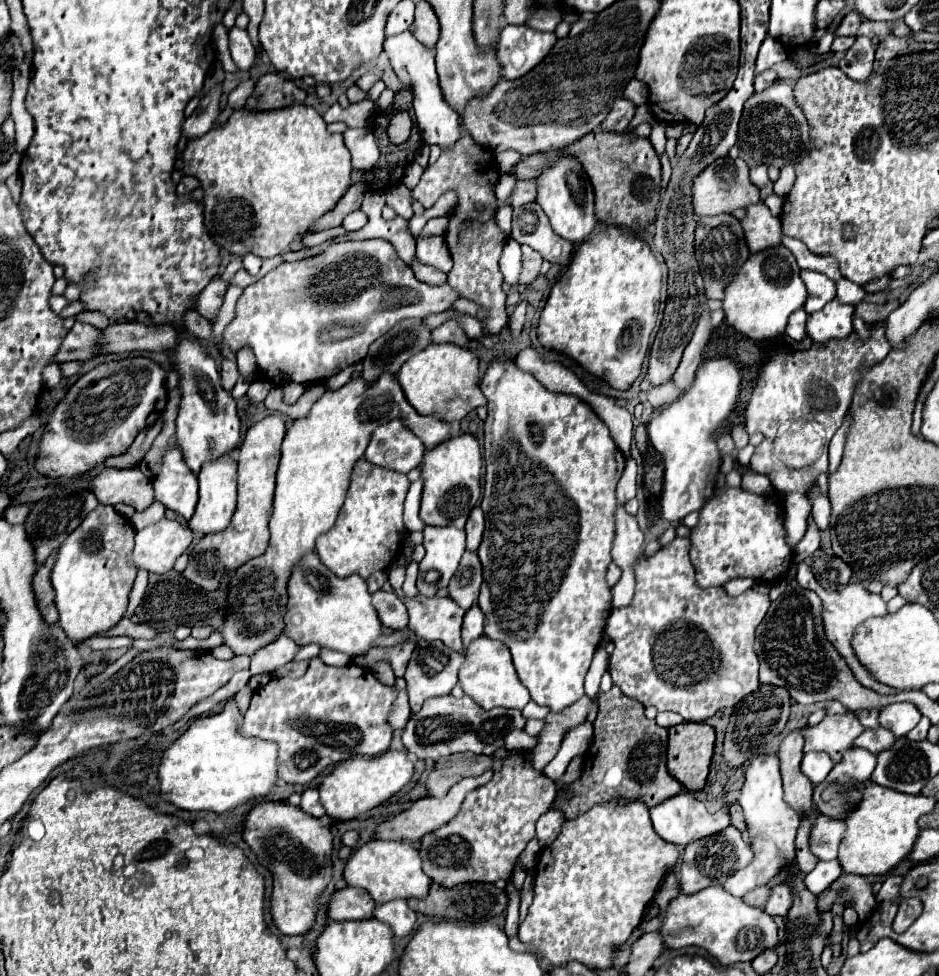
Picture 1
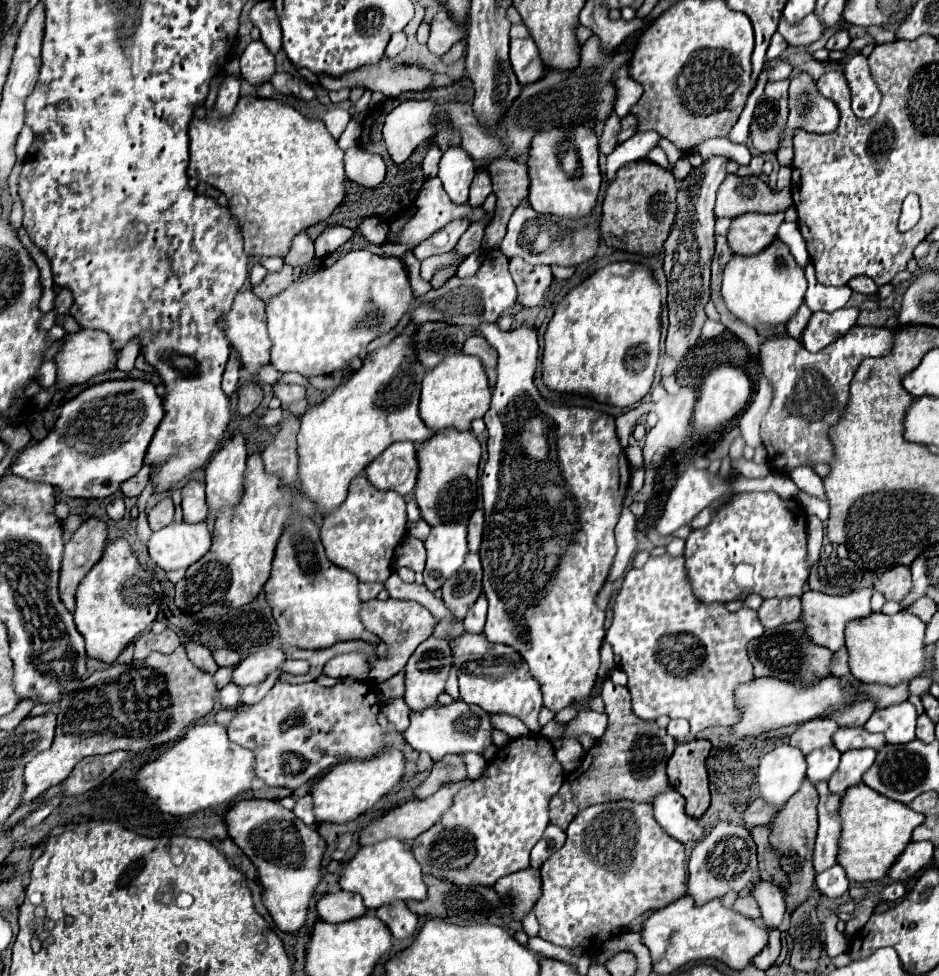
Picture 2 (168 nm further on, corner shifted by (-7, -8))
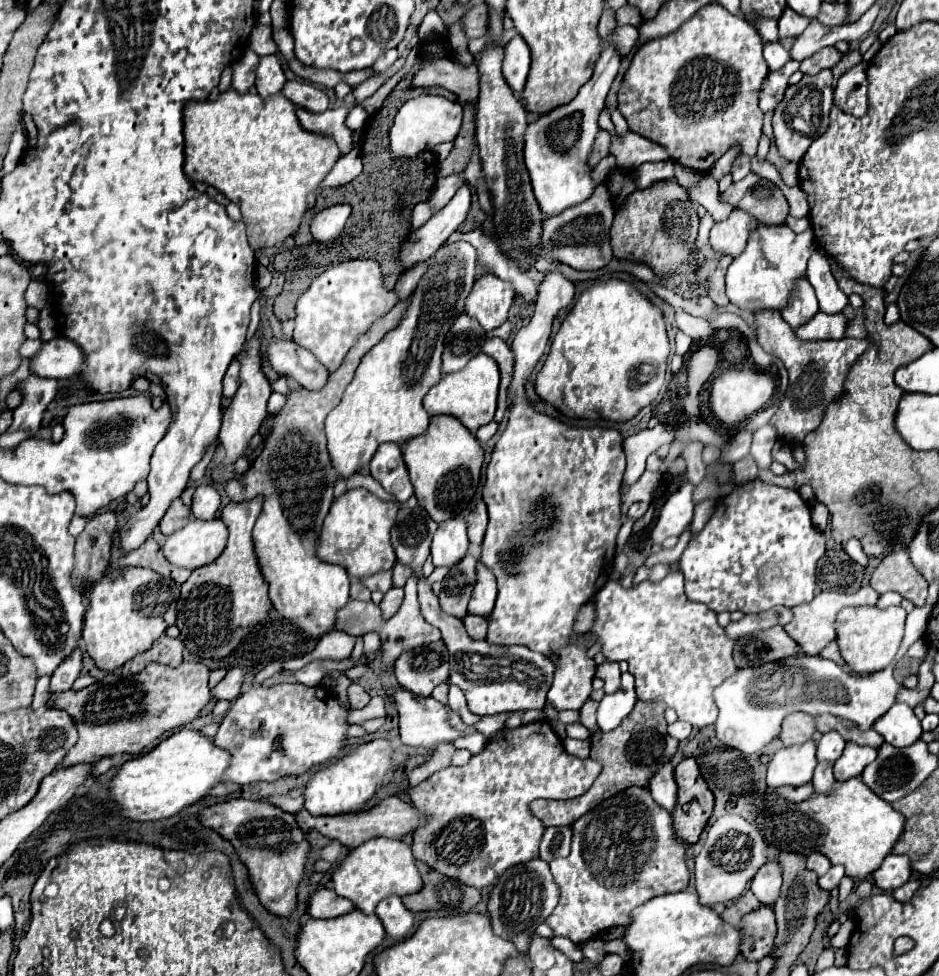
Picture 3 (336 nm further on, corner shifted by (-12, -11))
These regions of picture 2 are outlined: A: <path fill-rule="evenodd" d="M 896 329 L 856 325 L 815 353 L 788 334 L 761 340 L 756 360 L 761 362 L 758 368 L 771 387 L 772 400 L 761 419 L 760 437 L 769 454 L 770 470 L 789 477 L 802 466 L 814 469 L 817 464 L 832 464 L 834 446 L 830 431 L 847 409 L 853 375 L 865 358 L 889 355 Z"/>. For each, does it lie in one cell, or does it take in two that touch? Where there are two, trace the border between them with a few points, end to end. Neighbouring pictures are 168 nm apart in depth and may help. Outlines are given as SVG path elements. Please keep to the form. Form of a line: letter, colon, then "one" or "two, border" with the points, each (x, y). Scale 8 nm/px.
A: one

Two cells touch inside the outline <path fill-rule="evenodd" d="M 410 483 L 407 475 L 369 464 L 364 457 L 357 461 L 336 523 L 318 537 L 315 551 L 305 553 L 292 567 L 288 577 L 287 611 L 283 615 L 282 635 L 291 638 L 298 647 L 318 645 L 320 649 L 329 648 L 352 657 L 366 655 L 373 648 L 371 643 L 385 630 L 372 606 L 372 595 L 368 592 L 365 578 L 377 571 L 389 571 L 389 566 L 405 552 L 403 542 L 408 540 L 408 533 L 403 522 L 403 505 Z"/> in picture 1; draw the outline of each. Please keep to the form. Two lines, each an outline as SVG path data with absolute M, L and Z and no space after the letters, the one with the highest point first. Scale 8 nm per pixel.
M364 457L360 458L350 475L350 485L337 516L336 523L315 543L315 551L322 564L326 565L339 578L357 574L363 579L377 571L389 571L389 566L405 552L403 542L408 540L408 533L403 522L403 505L410 487L407 475L388 471L369 464Z
M316 551L307 552L288 577L287 611L283 615L282 635L288 636L298 644L318 645L320 649L329 648L352 657L366 655L375 640L385 632L372 606L372 595L361 576L351 574L339 578L320 561Z

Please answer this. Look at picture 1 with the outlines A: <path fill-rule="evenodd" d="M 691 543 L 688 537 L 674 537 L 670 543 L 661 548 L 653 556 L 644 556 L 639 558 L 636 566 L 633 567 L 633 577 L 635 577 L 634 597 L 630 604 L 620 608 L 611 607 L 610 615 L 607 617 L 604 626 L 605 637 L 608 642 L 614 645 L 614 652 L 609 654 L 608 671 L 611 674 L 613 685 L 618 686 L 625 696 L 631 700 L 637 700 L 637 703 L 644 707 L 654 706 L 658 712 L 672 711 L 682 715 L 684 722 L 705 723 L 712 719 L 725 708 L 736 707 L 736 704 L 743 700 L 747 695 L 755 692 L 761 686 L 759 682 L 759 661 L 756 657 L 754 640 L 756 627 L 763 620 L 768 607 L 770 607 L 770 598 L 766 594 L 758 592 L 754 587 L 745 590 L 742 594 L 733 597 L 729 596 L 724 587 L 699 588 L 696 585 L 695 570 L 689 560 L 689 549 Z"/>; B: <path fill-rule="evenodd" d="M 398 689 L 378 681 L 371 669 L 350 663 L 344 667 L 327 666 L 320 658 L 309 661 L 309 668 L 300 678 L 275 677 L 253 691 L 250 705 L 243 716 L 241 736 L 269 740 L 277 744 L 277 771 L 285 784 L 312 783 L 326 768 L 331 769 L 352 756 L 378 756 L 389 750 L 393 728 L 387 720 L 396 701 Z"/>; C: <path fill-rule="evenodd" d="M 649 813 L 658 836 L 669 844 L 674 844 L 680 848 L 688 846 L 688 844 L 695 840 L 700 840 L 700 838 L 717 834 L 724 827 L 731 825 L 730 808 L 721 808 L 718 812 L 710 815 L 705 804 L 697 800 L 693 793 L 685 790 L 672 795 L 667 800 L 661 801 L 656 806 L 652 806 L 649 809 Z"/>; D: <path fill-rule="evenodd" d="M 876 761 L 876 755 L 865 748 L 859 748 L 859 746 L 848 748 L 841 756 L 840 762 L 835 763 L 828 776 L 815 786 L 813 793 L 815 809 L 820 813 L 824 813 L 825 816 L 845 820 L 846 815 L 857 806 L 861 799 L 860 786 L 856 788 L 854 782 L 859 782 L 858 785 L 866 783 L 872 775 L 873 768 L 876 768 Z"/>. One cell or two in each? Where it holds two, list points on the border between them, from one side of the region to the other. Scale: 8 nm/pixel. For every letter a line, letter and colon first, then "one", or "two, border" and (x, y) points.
A: one
B: one
C: one
D: one

